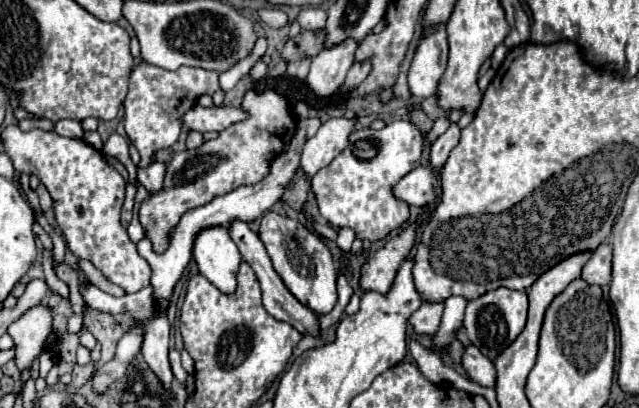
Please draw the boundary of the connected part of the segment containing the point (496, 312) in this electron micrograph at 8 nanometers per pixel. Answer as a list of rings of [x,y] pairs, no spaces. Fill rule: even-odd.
[[[498,287],[466,305],[464,313],[464,329],[472,345],[482,349],[486,357],[494,359],[502,349],[506,349],[524,329],[526,325],[526,311],[528,311],[528,297],[524,291],[512,291],[508,287]]]

